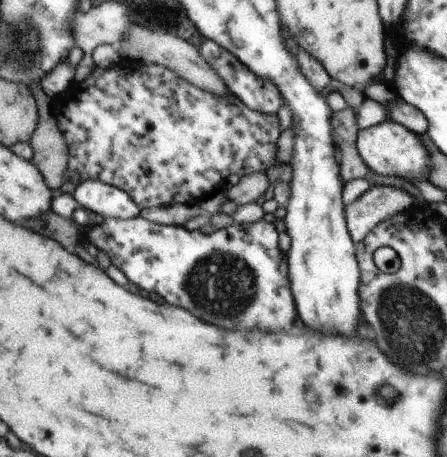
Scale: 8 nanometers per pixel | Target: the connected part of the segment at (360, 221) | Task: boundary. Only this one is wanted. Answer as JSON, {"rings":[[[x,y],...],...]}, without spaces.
{"rings":[[[373,183],[369,189],[366,190],[361,196],[359,196],[355,202],[351,202],[345,208],[345,222],[347,222],[347,230],[349,230],[350,239],[353,240],[353,244],[359,244],[377,223],[388,219],[394,214],[411,208],[416,201],[423,199],[416,198],[412,194],[405,192],[399,186],[382,185]]]}

